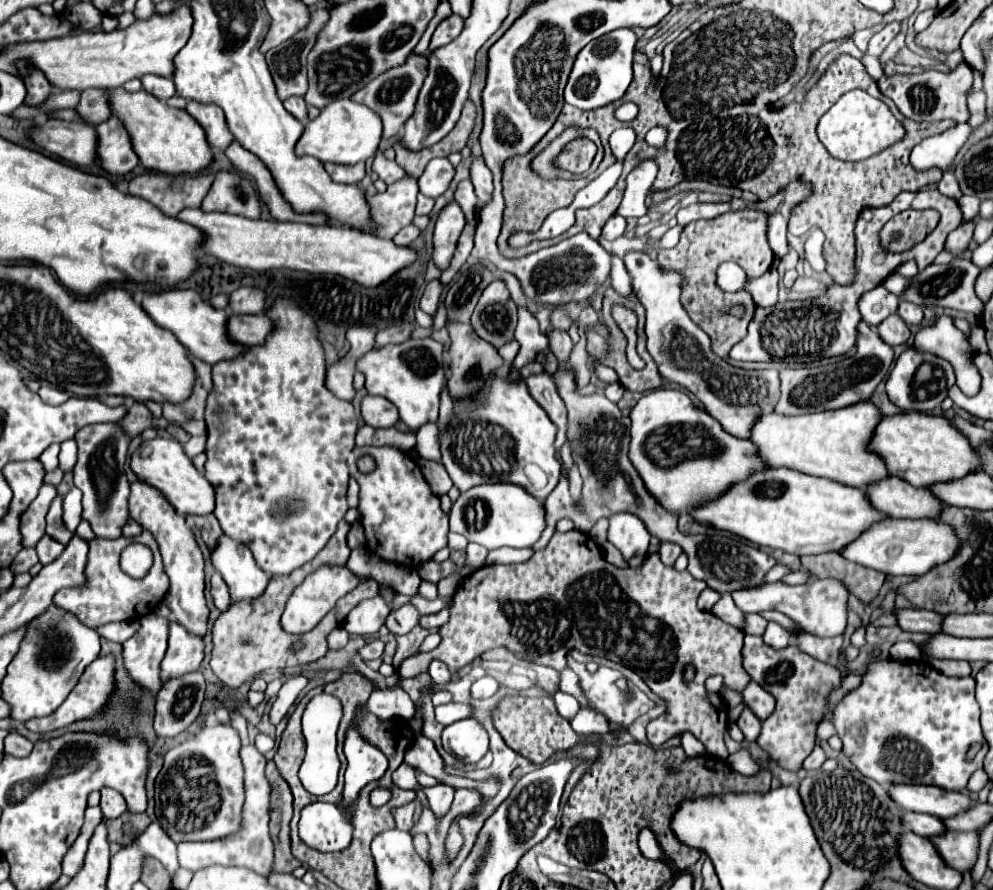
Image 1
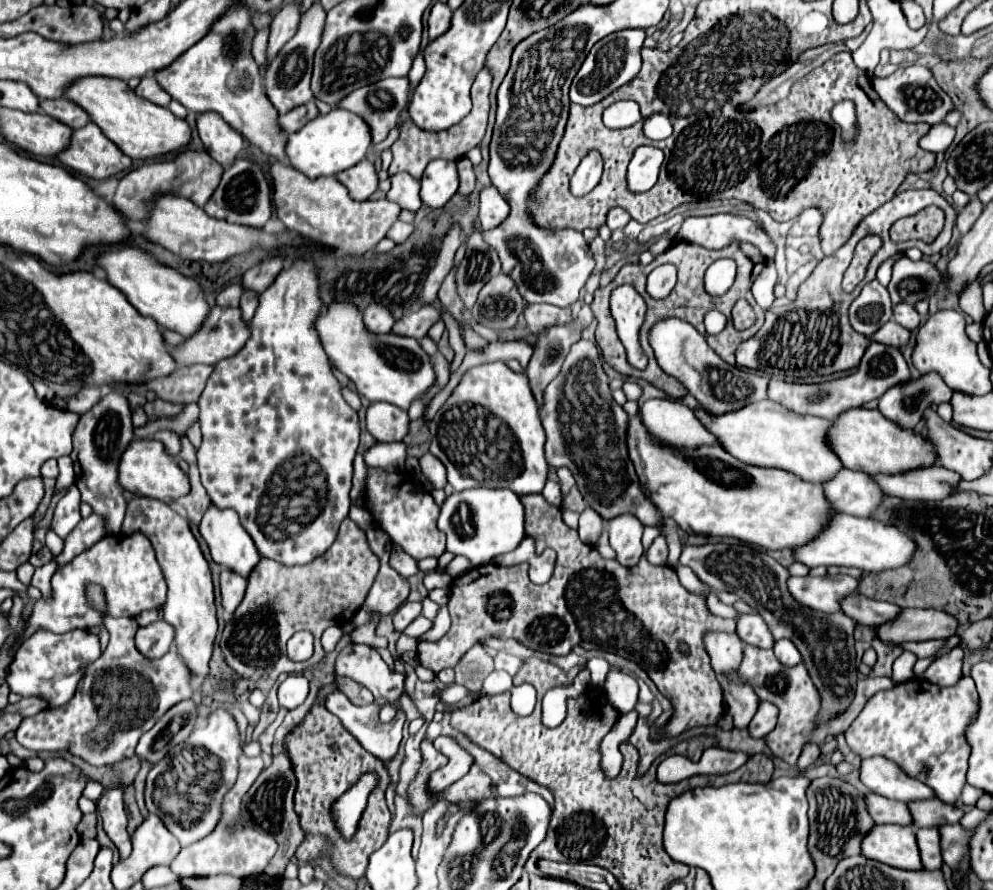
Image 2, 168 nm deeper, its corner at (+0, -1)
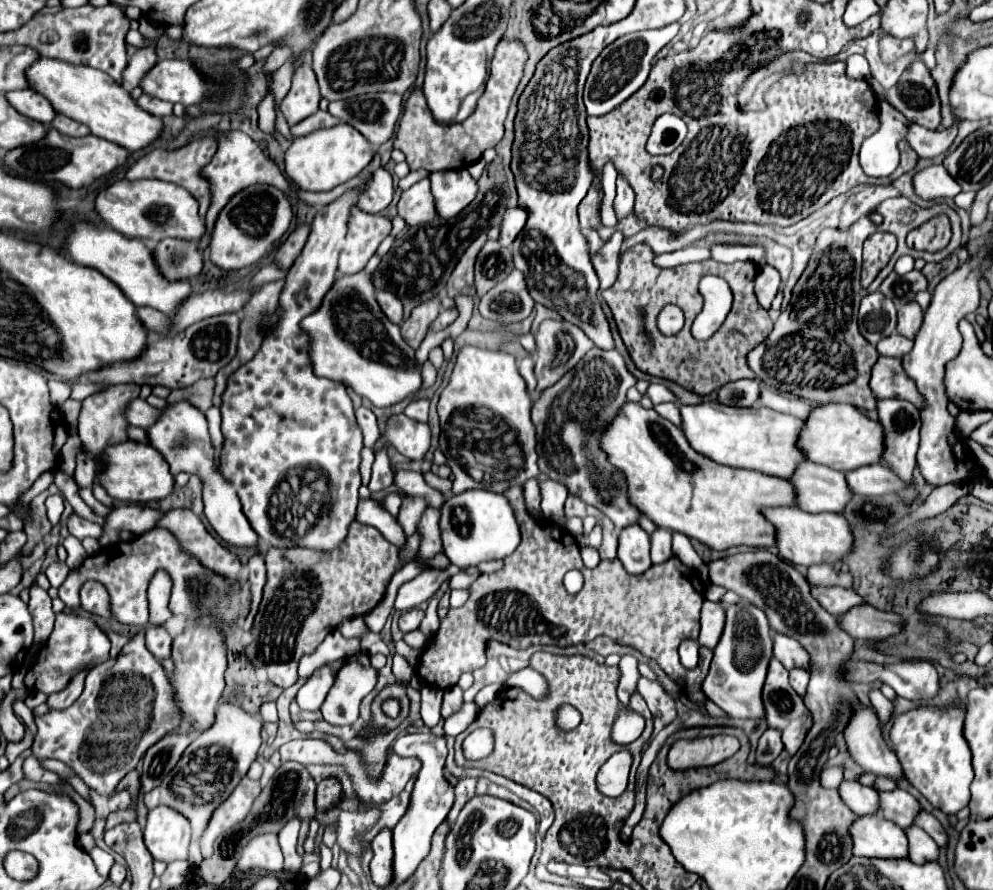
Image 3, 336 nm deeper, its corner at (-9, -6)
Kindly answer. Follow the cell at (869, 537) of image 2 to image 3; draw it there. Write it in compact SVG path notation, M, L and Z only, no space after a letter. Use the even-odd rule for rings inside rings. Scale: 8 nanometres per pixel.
M798 506L762 508L760 512L776 528L776 546L780 556L792 564L800 564L800 566L810 566L816 562L836 564L852 548L850 526L844 516L838 516L834 512L812 514L812 512L800 510Z

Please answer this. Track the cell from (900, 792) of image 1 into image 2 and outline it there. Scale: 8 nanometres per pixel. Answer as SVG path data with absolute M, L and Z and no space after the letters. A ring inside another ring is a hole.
M869 757L861 761L861 781L867 791L883 795L887 799L911 803L937 797L931 787L903 773L893 761L885 757Z

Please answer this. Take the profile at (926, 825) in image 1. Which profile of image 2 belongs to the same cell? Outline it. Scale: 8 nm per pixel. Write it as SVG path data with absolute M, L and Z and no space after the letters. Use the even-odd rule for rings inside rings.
M867 793L867 807L875 823L895 823L895 825L913 825L911 811L907 803L891 801L875 793Z

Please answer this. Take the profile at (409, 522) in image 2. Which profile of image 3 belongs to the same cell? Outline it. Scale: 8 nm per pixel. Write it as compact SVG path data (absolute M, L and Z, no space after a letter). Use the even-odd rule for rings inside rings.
M426 508L426 512L422 514L422 520L418 524L418 530L422 534L422 544L418 548L418 554L424 558L430 558L436 552L442 552L438 520L440 520L440 512L436 508Z

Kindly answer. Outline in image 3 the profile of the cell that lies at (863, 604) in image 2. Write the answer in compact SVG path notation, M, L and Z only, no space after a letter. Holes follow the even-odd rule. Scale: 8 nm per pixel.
M810 586L810 592L812 592L812 596L816 596L816 600L820 600L820 604L824 604L824 608L828 608L828 612L832 612L832 616L840 616L846 610L850 610L852 606L864 604L864 600L852 588Z

